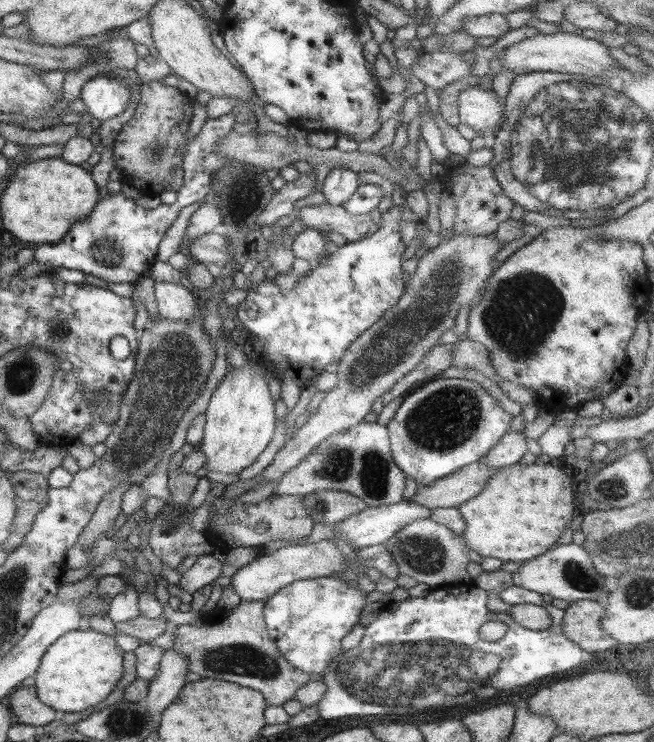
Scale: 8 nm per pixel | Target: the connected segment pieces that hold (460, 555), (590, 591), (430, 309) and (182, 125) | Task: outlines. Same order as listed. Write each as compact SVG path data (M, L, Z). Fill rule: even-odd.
M430 518L417 519L411 523L407 523L398 532L395 532L391 538L382 543L385 550L391 554L393 562L399 568L399 574L410 576L415 582L427 584L431 588L440 588L441 586L453 585L455 582L470 582L471 577L467 572L469 564L469 555L467 553L471 548L467 547L459 535L452 534L445 526L433 522Z
M575 543L553 545L544 554L523 561L519 569L512 572L512 580L513 586L540 595L549 594L551 598L559 598L568 603L576 600L593 600L602 607L607 604L607 595L613 588L608 578L597 574L591 558L583 551L583 547Z
M457 234L453 238L439 242L433 250L420 254L413 276L405 282L403 294L399 296L396 304L390 306L383 312L367 330L363 330L359 336L343 352L343 356L337 362L335 376L337 378L335 387L325 392L317 412L310 414L307 422L295 432L292 438L288 438L283 447L275 454L272 462L260 473L259 484L267 484L277 478L283 477L292 467L297 466L301 459L311 453L317 445L325 438L337 432L353 428L359 422L364 421L364 417L370 412L370 407L377 397L387 393L399 380L401 375L405 375L414 369L419 361L423 359L426 352L437 343L437 340L447 329L454 329L455 316L459 308L469 305L473 298L479 294L481 283L486 282L495 270L493 259L497 251L503 248L497 240L493 240L492 235L473 236L473 234Z
M148 80L139 86L139 103L113 143L113 166L125 176L129 186L141 188L139 195L143 197L159 196L161 191L177 192L183 182L182 158L185 132L192 117L192 99L177 87L165 86L161 81Z

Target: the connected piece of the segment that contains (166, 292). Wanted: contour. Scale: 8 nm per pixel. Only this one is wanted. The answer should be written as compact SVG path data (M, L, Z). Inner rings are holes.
M155 281L154 298L158 313L153 317L155 323L163 318L169 320L189 320L195 314L195 302L191 290L186 285Z

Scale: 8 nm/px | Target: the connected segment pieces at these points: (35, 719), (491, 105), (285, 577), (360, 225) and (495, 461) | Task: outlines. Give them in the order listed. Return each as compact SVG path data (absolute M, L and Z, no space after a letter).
M34 685L14 690L9 698L9 709L14 722L29 726L43 726L55 718L55 710L39 702Z
M478 85L467 87L457 96L460 122L469 125L483 138L499 130L504 118L503 106L497 102L495 90L485 90Z
M321 540L320 542L315 542L313 544L304 543L301 545L287 545L281 547L268 555L258 556L255 560L247 563L245 566L239 567L239 570L233 575L231 575L231 581L228 586L239 596L240 600L263 600L271 598L277 590L283 588L295 580L303 580L307 578L319 578L319 577L329 577L331 574L336 572L344 572L347 570L345 566L344 555L341 550L337 549L334 545L333 540Z
M327 203L309 204L296 211L296 218L304 226L323 232L338 232L345 238L345 244L375 234L378 225L373 222L370 214L349 214L341 205Z
M507 432L494 447L491 447L477 462L486 468L499 469L516 464L527 451L526 437L521 433Z

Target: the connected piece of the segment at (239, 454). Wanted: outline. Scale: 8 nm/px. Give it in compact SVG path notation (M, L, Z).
M247 361L243 367L227 372L213 390L204 413L203 435L198 449L205 456L202 467L207 473L239 473L253 464L272 440L277 421L265 373L262 365Z

